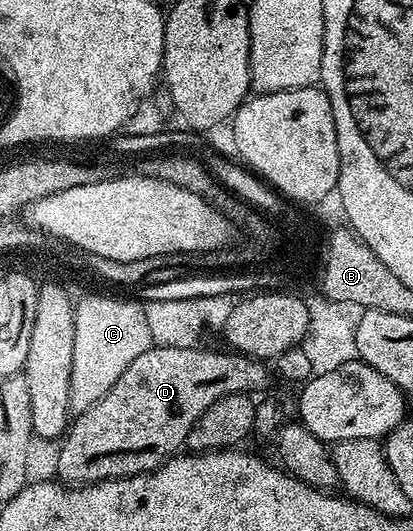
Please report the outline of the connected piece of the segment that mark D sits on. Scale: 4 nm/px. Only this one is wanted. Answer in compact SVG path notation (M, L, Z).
M160 346L136 355L110 390L71 420L60 441L57 476L77 487L160 468L185 446L192 427L216 399L229 393L254 395L269 383L270 373L259 358L225 352Z

